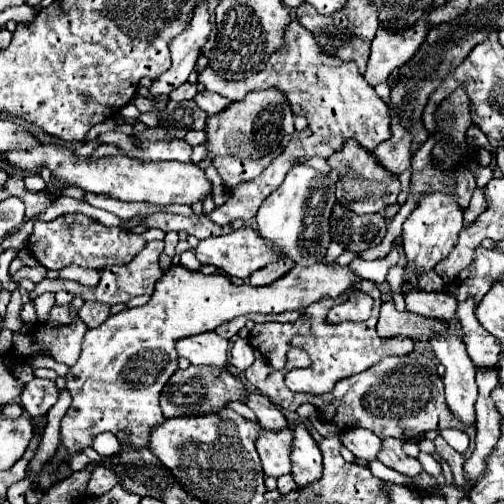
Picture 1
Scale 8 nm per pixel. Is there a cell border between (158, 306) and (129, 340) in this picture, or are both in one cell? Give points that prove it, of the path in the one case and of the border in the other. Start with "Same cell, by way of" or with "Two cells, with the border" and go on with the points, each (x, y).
Same cell, by way of (136, 334)

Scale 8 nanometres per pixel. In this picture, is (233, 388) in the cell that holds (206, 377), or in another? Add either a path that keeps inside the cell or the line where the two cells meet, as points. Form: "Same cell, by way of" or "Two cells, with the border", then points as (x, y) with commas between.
Same cell, by way of (231, 392)

